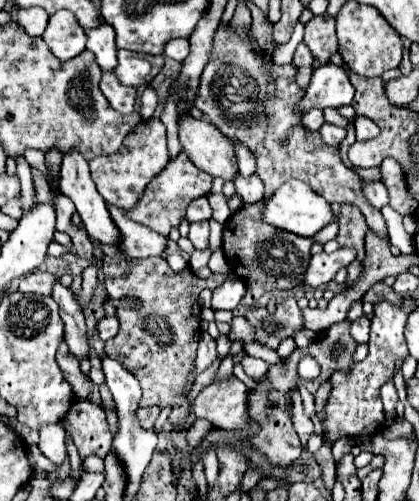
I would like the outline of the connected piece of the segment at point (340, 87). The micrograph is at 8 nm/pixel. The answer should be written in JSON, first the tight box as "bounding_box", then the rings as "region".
{"bounding_box":[298,64,354,112],"region":[[[324,64],[314,70],[308,92],[298,102],[298,110],[308,112],[312,108],[336,108],[346,106],[354,98],[354,86],[350,84],[348,72],[344,72],[344,66],[336,64]]]}

